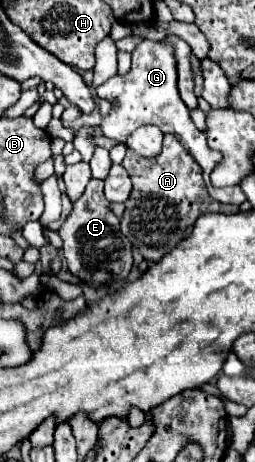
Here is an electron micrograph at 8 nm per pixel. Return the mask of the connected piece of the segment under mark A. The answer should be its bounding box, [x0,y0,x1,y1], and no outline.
[121,136,239,264]

